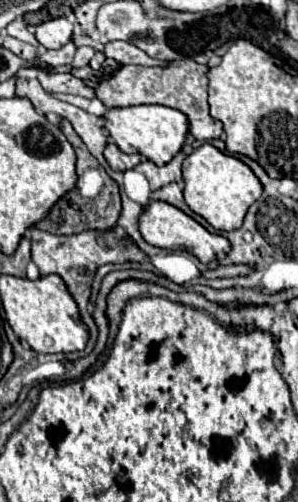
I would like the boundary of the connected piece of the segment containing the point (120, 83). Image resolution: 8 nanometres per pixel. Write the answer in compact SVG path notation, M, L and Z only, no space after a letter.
M169 60L167 66L119 66L109 78L101 80L95 88L97 98L107 106L137 106L137 104L163 104L183 112L189 120L189 134L199 140L219 138L223 124L209 116L207 104L207 64L197 64L193 60Z

